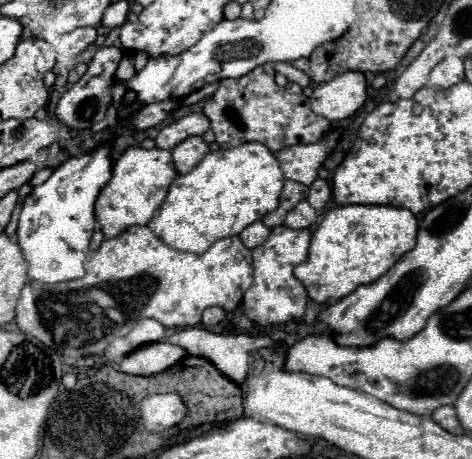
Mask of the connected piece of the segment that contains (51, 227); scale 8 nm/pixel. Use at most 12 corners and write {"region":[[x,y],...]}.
{"region":[[112,144],[68,158],[26,196],[28,282],[84,276]]}

